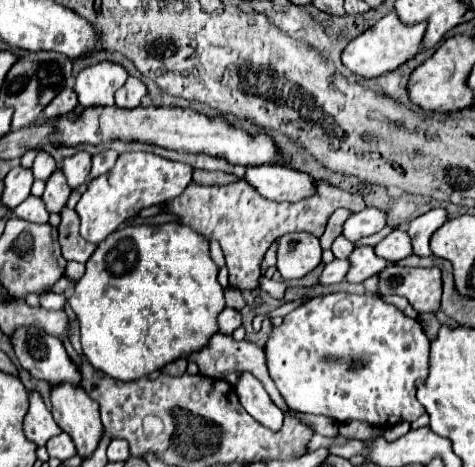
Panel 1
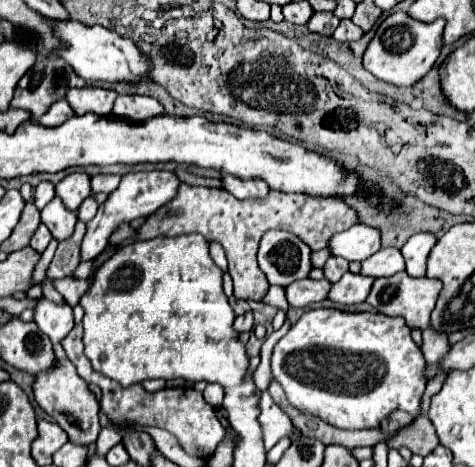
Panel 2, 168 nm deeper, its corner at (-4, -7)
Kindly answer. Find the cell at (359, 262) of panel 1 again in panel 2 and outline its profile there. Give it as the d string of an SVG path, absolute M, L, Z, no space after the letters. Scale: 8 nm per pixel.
M346 273L330 291L328 299L340 303L340 305L352 305L360 303L368 297L368 291L372 289L374 279L362 273Z

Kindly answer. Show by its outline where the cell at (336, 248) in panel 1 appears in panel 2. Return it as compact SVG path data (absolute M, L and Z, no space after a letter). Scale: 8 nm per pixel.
M332 255L324 265L324 277L330 283L336 283L346 271L348 271L348 261L342 257L336 257L336 255Z

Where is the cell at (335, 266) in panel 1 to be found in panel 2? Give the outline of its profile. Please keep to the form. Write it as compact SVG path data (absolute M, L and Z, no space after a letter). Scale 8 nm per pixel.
M308 277L308 279L300 279L292 285L288 285L286 297L292 307L308 307L316 301L324 301L328 297L330 289L332 289L332 283L328 279L314 281Z

